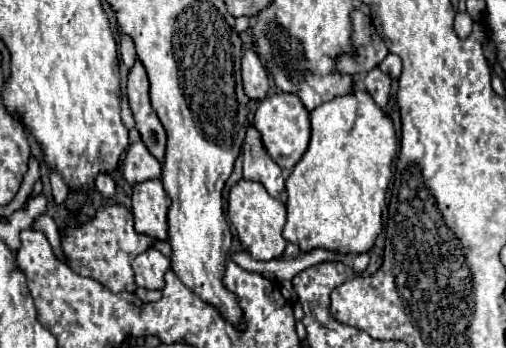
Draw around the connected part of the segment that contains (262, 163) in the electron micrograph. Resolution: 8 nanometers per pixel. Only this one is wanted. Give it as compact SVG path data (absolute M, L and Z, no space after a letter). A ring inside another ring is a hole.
M254 125L246 127L246 139L242 145L242 157L244 157L244 179L246 181L258 181L266 187L266 191L272 197L280 197L284 189L284 177L282 169L272 161L268 151L262 145L260 133Z

